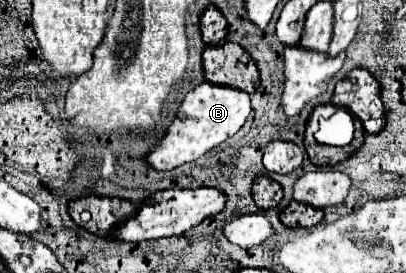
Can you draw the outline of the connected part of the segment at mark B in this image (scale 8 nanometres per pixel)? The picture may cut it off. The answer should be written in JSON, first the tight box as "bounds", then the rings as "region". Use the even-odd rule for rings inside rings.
{"bounds":[144,82,250,172],"region":[[[204,82],[184,96],[164,138],[144,154],[144,160],[148,166],[152,166],[158,172],[172,170],[186,162],[194,162],[196,158],[206,154],[210,148],[222,144],[226,138],[234,136],[246,122],[248,114],[250,114],[248,92]]]}

